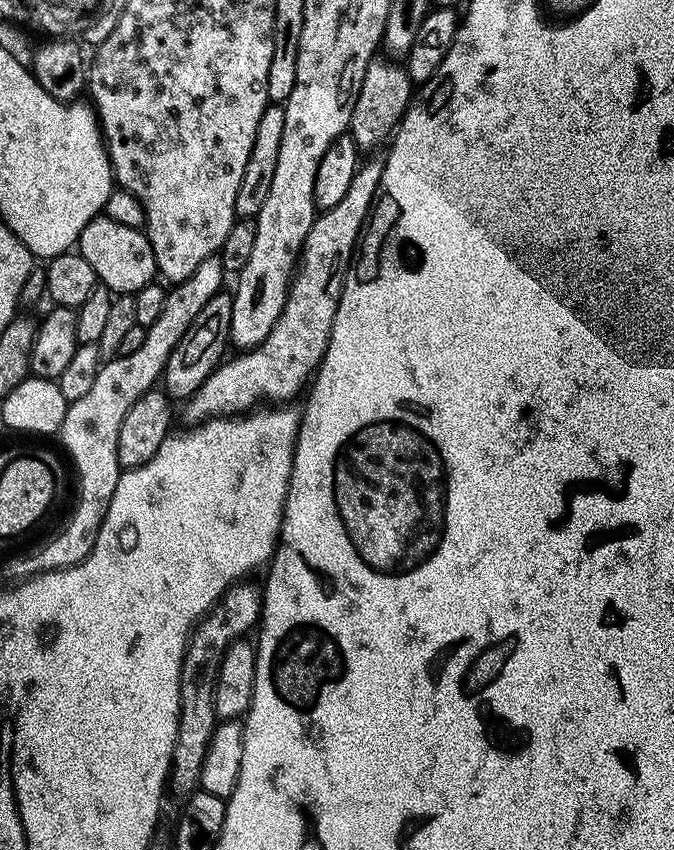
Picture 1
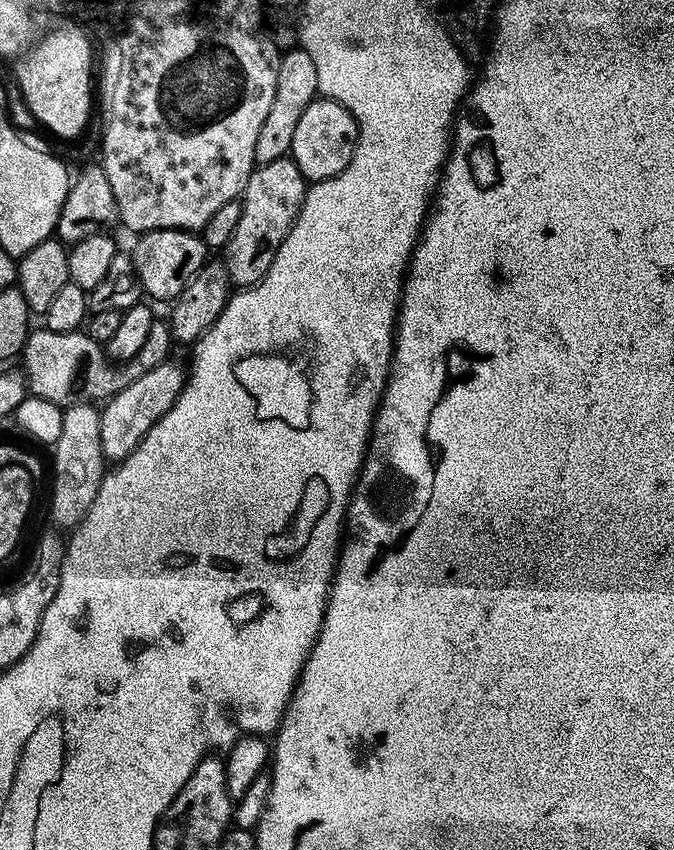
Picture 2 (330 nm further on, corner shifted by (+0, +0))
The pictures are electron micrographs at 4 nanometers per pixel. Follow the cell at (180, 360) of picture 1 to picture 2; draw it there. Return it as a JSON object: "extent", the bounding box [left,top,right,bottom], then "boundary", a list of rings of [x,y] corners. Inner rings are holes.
{"extent":[222,156,305,289],"boundary":[[[288,156],[253,167],[240,200],[242,218],[238,218],[238,230],[234,230],[234,238],[230,238],[222,252],[228,276],[237,289],[252,287],[270,270],[286,234],[290,234],[302,210],[305,191],[305,178]]]}

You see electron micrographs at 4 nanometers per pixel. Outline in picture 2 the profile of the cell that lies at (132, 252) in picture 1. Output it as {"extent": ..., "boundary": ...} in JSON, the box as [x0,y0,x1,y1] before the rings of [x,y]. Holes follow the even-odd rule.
{"extent":[134,228,210,301],"boundary":[[[163,228],[143,233],[137,240],[140,241],[134,251],[134,263],[140,286],[145,297],[153,296],[156,300],[175,301],[210,259],[210,249],[203,235],[192,230]]]}

